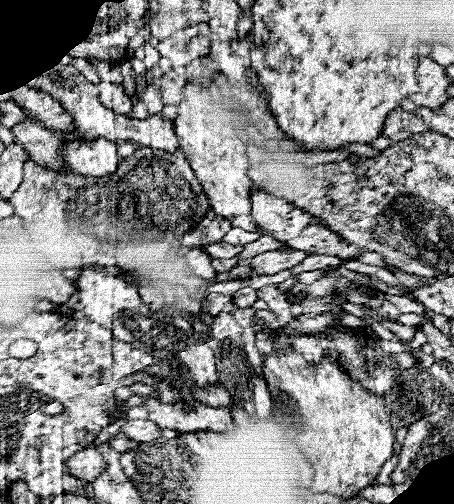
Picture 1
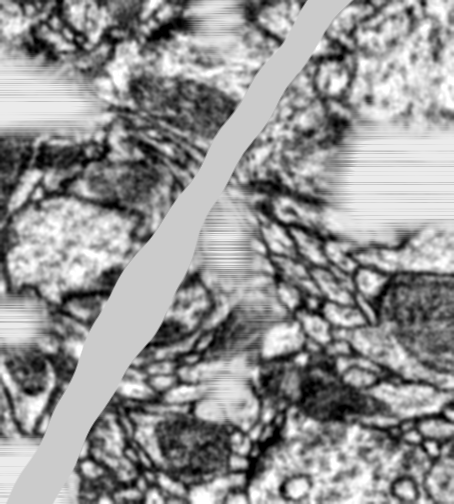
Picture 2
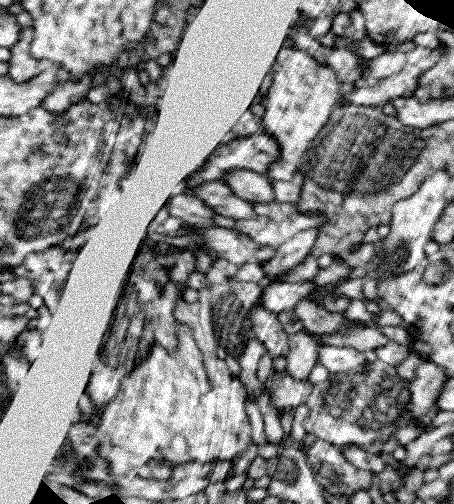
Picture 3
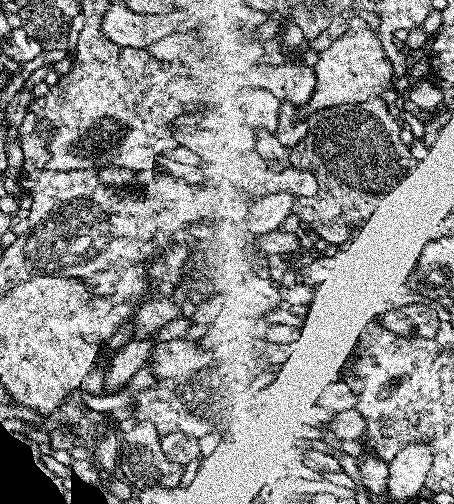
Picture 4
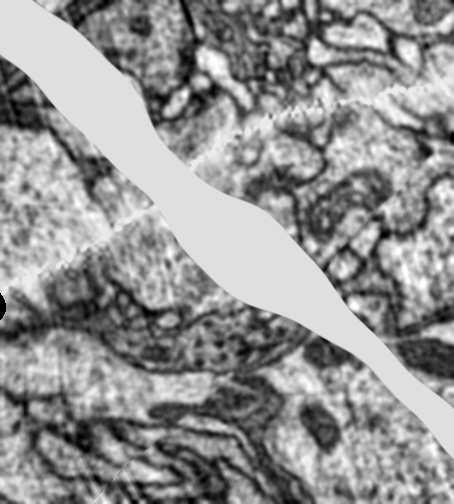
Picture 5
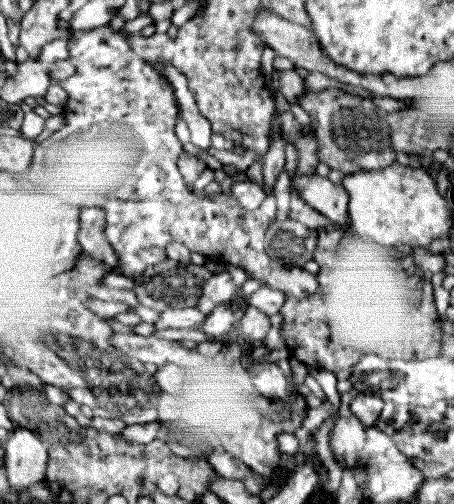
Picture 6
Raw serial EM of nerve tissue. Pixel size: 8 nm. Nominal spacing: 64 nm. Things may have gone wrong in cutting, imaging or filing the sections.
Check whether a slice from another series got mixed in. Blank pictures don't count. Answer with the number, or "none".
5

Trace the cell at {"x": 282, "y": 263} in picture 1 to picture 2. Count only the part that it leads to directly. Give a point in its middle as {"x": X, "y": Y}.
{"x": 276, "y": 237}

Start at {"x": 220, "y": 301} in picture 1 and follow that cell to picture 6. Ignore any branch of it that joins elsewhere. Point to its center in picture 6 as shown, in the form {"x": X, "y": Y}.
{"x": 270, "y": 301}

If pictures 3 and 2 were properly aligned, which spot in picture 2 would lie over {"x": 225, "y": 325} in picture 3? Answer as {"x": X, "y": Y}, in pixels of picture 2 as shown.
{"x": 235, "y": 326}

